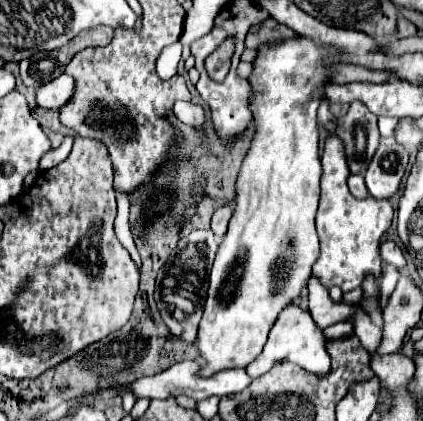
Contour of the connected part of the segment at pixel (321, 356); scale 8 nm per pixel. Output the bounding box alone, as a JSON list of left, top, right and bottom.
[245,304,331,378]

